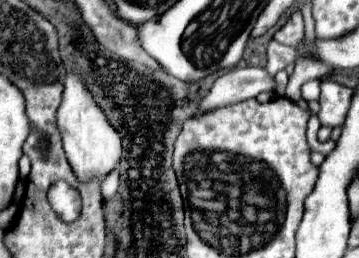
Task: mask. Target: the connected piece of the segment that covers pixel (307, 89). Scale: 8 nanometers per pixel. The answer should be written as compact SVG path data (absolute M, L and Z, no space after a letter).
M311 80L311 82L303 84L301 94L305 100L317 100L319 98L319 80Z

